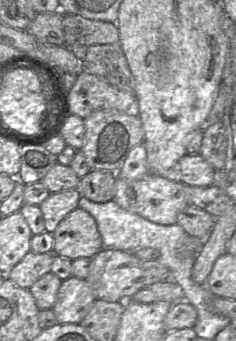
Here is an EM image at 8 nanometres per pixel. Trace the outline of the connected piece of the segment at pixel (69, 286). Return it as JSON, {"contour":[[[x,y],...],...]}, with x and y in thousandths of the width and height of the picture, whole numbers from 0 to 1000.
{"contour":[[[297,809],[263,824],[220,912],[254,953],[339,950],[407,880],[364,821]]]}

